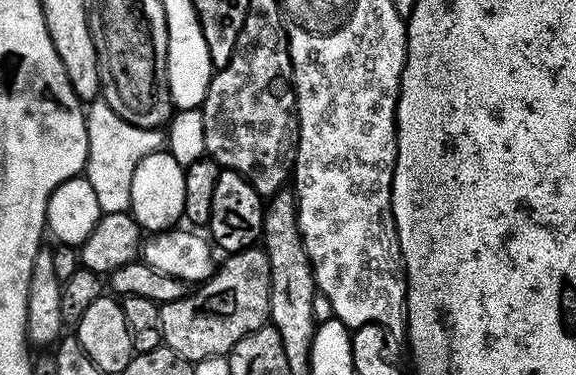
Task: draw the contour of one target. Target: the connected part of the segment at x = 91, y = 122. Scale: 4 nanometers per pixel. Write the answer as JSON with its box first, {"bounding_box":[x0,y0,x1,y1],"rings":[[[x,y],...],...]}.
{"bounding_box":[85,101,165,213],"rings":[[[96,101],[86,108],[87,117],[87,165],[85,177],[93,187],[103,213],[127,211],[131,205],[131,186],[133,169],[141,157],[149,153],[162,151],[165,147],[165,135],[154,127],[129,125],[105,102]]]}

